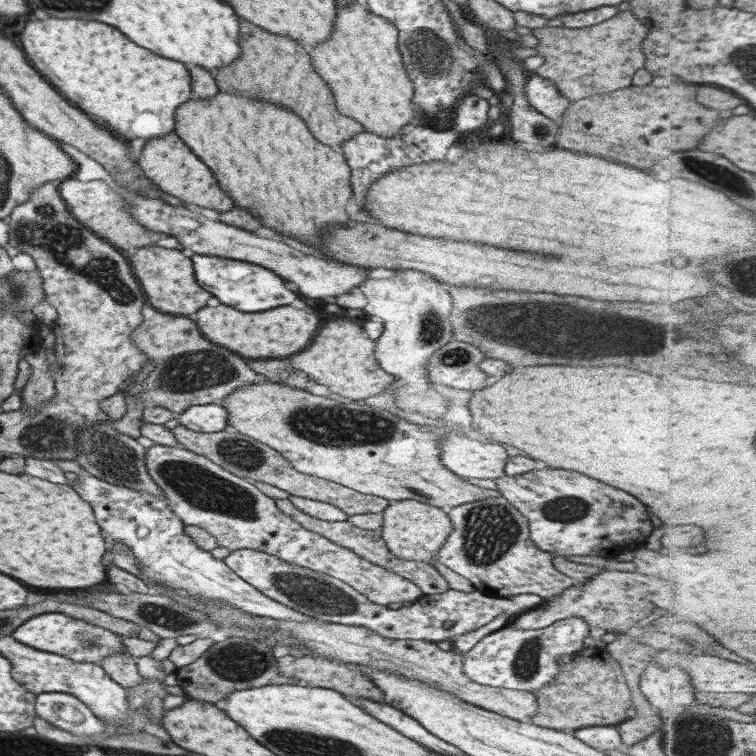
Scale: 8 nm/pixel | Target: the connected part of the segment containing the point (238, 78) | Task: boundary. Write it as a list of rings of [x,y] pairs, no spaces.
[[[240,20],[240,46],[241,57],[236,62],[216,70],[215,83],[220,91],[286,106],[306,122],[318,142],[332,148],[342,147],[342,142],[363,132],[363,127],[358,122],[338,112],[330,88],[314,72],[310,56],[296,40],[270,34],[250,22]]]

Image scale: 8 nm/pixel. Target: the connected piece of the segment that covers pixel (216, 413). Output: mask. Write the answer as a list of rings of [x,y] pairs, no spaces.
[[[217,402],[190,406],[176,416],[180,425],[196,432],[213,433],[230,429],[227,424],[228,412]]]

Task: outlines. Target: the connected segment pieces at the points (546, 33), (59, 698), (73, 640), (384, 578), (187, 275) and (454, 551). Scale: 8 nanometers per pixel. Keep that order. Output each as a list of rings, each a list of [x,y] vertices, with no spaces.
[[[618,12],[614,18],[602,24],[594,24],[590,28],[580,28],[580,30],[570,30],[570,28],[532,30],[532,35],[538,38],[538,45],[535,47],[538,50],[538,56],[545,60],[533,73],[554,82],[559,93],[568,100],[577,101],[594,94],[614,94],[620,88],[624,89],[643,78],[647,60],[646,32],[649,32],[648,28],[640,24],[630,12]]]
[[[58,691],[38,694],[35,711],[42,720],[47,720],[56,728],[66,728],[66,732],[74,736],[105,735],[105,722],[73,694]]]
[[[56,612],[30,618],[26,623],[14,629],[11,636],[26,646],[51,652],[75,662],[100,664],[102,659],[108,656],[126,652],[123,640],[114,632],[64,614],[56,614]]]
[[[155,444],[147,448],[145,461],[150,476],[165,492],[167,505],[173,510],[173,513],[177,514],[185,525],[199,526],[208,530],[210,534],[214,534],[218,546],[224,546],[230,551],[240,549],[262,551],[281,558],[290,564],[333,576],[355,588],[359,594],[362,594],[376,605],[388,606],[394,603],[414,603],[423,596],[418,586],[412,581],[406,580],[402,575],[386,570],[373,562],[368,562],[354,551],[348,550],[346,547],[340,546],[311,530],[306,530],[292,517],[286,516],[276,500],[264,495],[262,491],[253,485],[253,482],[224,470],[206,457],[182,447],[167,447]]]
[[[154,244],[150,248],[140,248],[130,258],[130,264],[134,268],[134,274],[138,282],[142,284],[148,302],[165,314],[180,314],[188,316],[198,312],[202,306],[206,306],[208,298],[212,298],[210,292],[202,290],[194,278],[192,262],[178,250],[168,250]]]
[[[486,498],[452,507],[449,512],[452,521],[452,532],[439,550],[438,559],[450,570],[468,578],[474,588],[481,594],[494,598],[508,598],[518,594],[536,594],[543,600],[562,594],[565,588],[576,584],[576,581],[556,570],[552,553],[544,552],[532,544],[528,538],[528,520],[514,508],[506,498]]]

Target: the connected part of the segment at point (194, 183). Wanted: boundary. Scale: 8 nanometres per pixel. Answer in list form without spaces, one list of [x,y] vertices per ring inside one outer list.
[[[175,132],[162,138],[148,140],[140,153],[138,164],[150,181],[163,192],[170,194],[171,198],[179,199],[184,204],[196,204],[218,212],[226,212],[234,206],[232,200],[226,194],[222,194],[218,182],[210,172],[210,167],[206,166]]]

